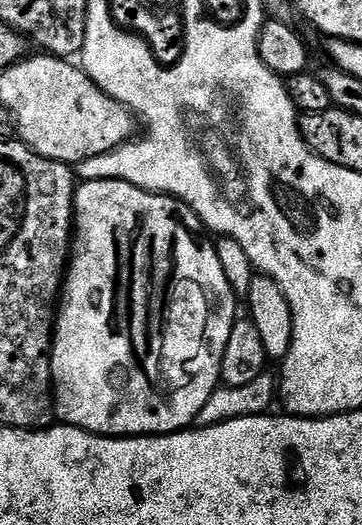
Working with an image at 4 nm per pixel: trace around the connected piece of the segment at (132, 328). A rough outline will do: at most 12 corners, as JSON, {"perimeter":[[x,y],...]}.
{"perimeter":[[76,188],[55,415],[172,435],[239,318],[171,195]]}

